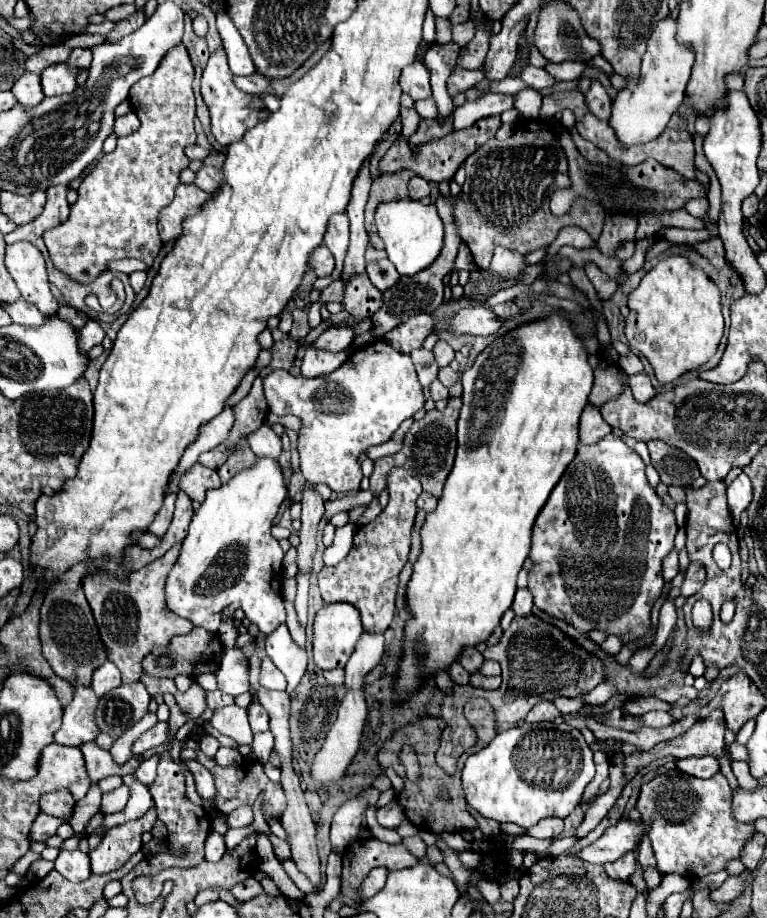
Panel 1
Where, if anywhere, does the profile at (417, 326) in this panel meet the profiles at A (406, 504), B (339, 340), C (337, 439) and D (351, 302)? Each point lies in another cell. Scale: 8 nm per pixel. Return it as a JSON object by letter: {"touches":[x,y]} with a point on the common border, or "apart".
{"A":"apart","B":"apart","C":{"touches":[394,347]},"D":"apart"}

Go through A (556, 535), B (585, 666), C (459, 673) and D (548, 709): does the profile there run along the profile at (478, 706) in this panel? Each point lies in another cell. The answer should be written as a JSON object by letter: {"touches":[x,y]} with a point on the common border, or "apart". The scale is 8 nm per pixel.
{"A":"apart","B":{"touches":[489,705]},"C":"apart","D":"apart"}

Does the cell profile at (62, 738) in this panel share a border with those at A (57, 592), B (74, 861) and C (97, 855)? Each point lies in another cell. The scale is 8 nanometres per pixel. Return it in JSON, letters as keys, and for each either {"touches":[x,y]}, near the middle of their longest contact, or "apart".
{"A":{"touches":[82,685]},"B":"apart","C":"apart"}

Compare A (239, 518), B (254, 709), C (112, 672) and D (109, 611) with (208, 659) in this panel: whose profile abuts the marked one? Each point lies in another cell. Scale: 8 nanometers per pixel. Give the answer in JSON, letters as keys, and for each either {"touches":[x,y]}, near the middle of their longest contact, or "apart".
{"A":{"touches":[205,628]},"B":"apart","C":"apart","D":{"touches":[146,655]}}

